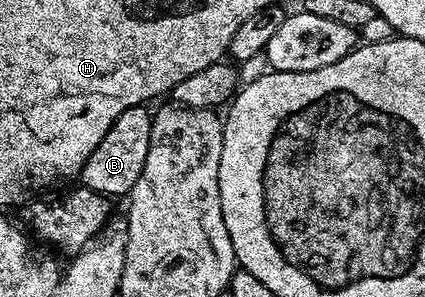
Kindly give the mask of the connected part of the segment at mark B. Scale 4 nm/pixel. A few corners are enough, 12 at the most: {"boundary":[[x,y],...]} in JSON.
{"boundary":[[123,110],[91,150],[80,183],[128,197],[151,146],[153,112]]}

